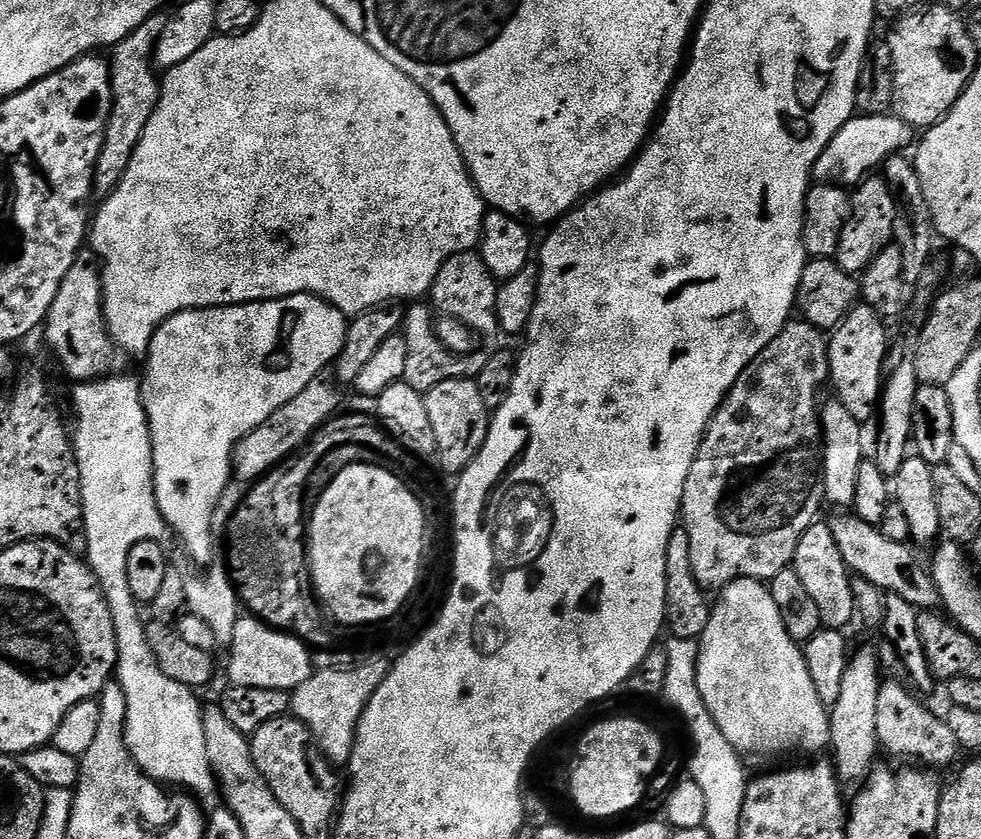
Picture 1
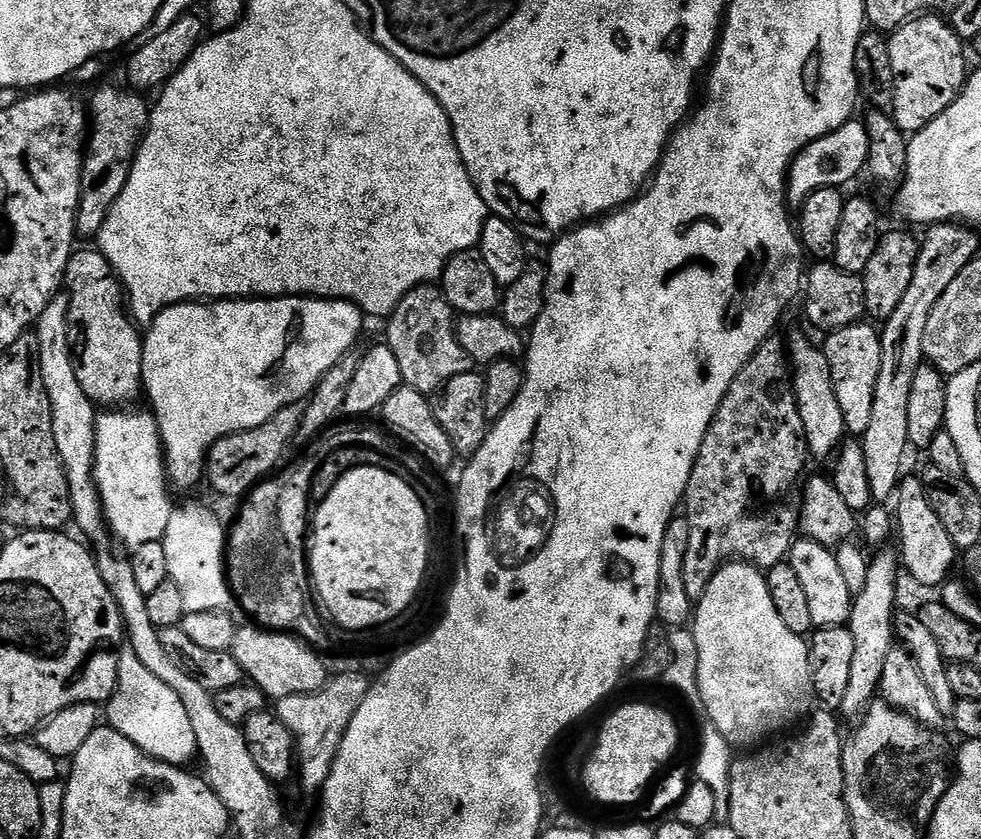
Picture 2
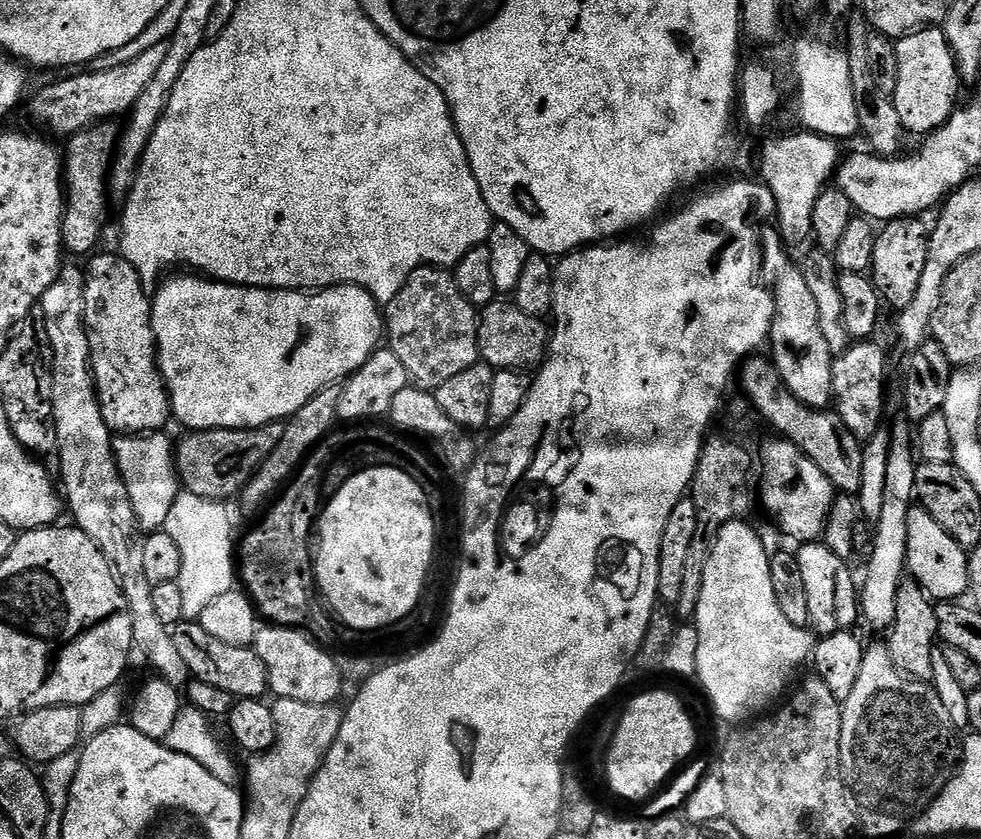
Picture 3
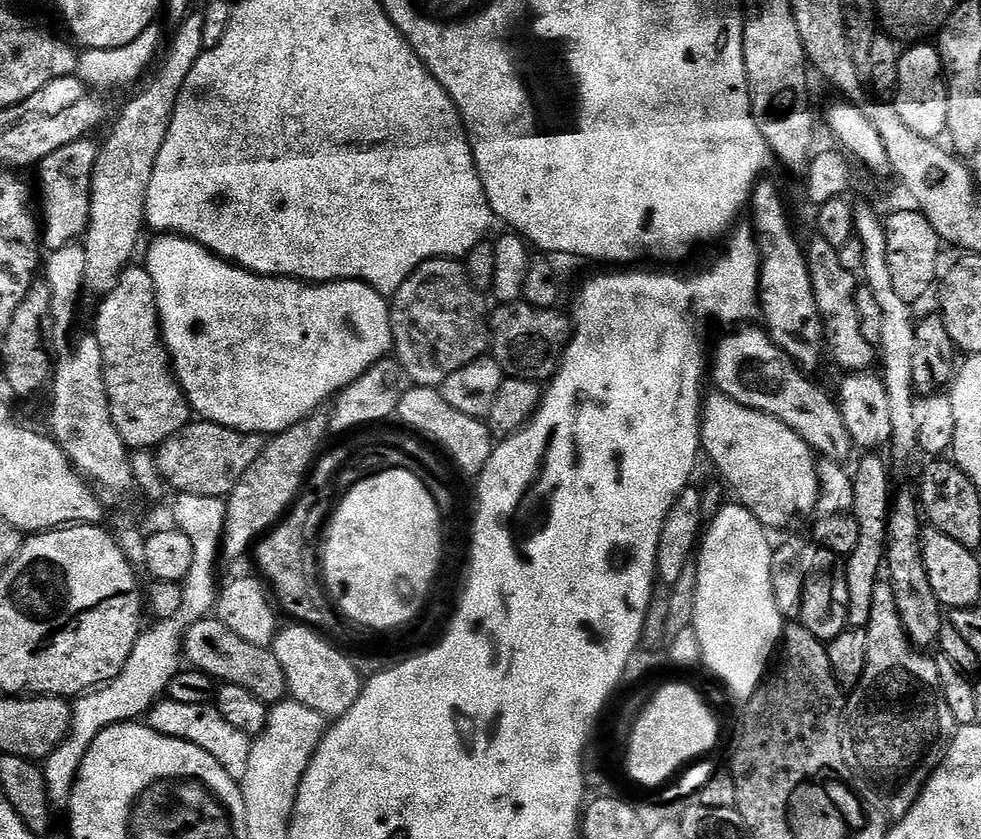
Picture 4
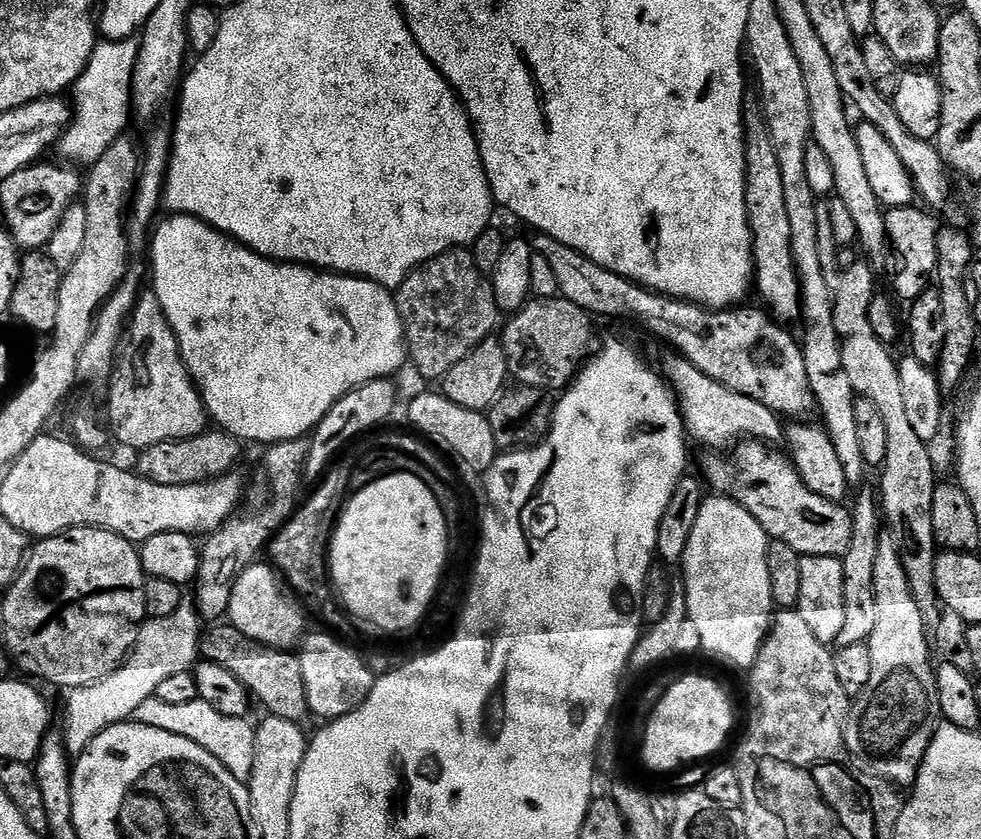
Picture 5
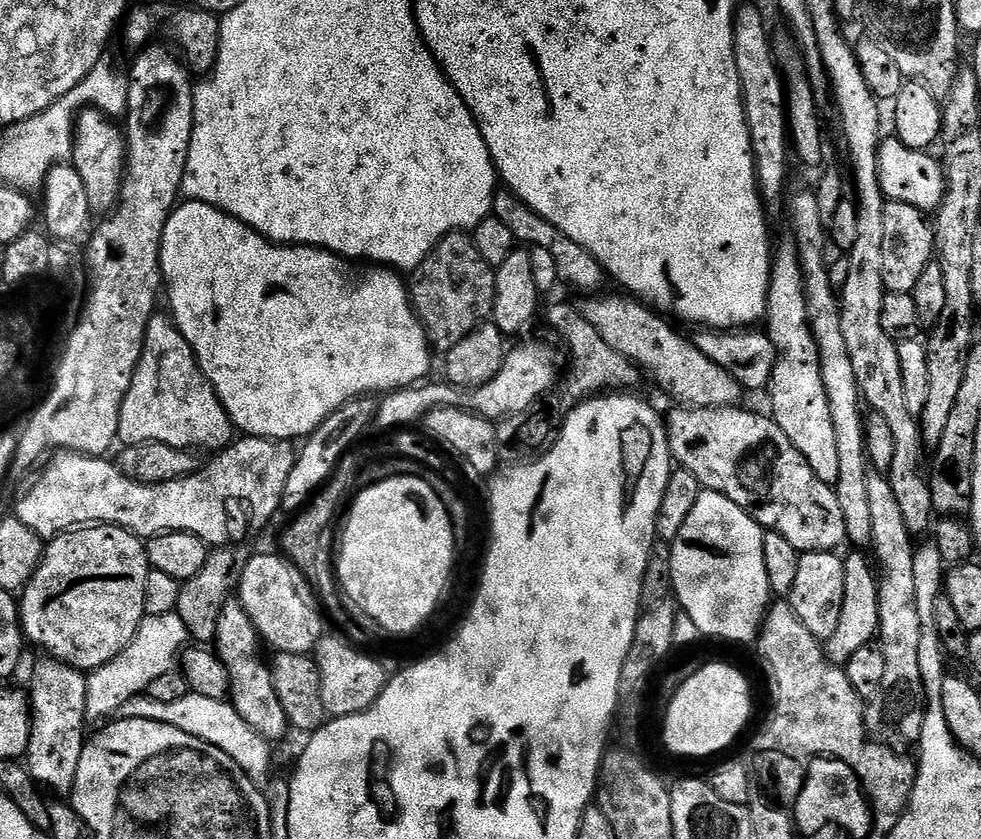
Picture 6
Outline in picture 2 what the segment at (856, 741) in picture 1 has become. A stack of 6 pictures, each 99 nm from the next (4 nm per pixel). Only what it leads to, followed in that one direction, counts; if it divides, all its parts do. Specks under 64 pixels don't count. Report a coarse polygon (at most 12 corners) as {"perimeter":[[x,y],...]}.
{"perimeter":[[895,551],[871,557],[852,601],[854,663],[838,712],[863,716],[894,647]]}

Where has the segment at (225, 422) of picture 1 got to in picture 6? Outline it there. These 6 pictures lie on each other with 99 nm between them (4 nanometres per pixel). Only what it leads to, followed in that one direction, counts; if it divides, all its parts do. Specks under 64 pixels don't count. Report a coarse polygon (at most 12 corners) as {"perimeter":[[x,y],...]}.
{"perimeter":[[185,199],[176,329],[241,433],[427,377],[407,283]]}

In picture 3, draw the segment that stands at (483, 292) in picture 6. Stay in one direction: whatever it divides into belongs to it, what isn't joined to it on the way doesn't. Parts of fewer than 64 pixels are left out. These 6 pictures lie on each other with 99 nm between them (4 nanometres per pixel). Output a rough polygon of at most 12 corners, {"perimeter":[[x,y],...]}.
{"perimeter":[[440,266],[386,305],[386,344],[415,387],[480,360],[477,305]]}

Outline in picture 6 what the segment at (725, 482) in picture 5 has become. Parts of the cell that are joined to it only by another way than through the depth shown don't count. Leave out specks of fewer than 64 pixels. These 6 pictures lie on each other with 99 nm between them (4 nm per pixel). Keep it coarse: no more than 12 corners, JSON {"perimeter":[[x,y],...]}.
{"perimeter":[[676,406],[673,461],[801,552],[848,540],[771,415]]}

